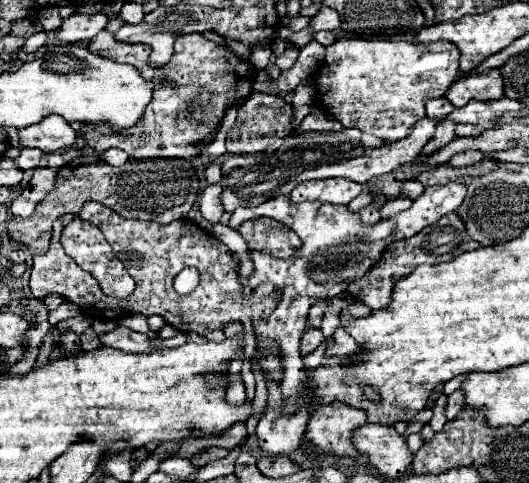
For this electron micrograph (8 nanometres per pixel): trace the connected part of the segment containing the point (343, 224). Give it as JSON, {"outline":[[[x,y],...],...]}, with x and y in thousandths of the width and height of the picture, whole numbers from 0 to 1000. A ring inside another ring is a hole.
{"outline":[[[847,379],[839,385],[802,387],[802,400],[779,416],[779,429],[733,449],[718,453],[707,466],[684,462],[677,441],[665,441],[658,424],[628,424],[628,420],[552,420],[548,404],[529,404],[518,408],[488,429],[450,429],[439,441],[439,453],[431,462],[435,474],[450,478],[454,466],[469,453],[480,449],[510,449],[522,458],[567,458],[567,495],[571,511],[560,520],[560,528],[544,536],[526,536],[514,528],[499,528],[491,520],[473,520],[473,536],[480,545],[480,561],[469,573],[469,590],[484,594],[488,586],[514,582],[529,594],[533,602],[533,623],[495,669],[495,681],[484,681],[491,698],[507,706],[529,706],[537,714],[537,789],[522,793],[520,789],[503,791],[505,797],[505,847],[488,872],[484,884],[484,905],[491,930],[514,942],[548,942],[567,925],[578,876],[586,867],[580,839],[569,812],[575,803],[575,752],[567,735],[567,698],[575,689],[582,640],[612,619],[628,619],[658,598],[662,586],[677,582],[688,573],[722,532],[730,520],[733,503],[771,495],[786,482],[794,482],[802,470],[820,466],[832,449],[862,437],[870,420],[881,408],[881,391],[870,379]],[[544,824],[556,826],[565,845],[552,859],[533,857],[533,841]]]}

